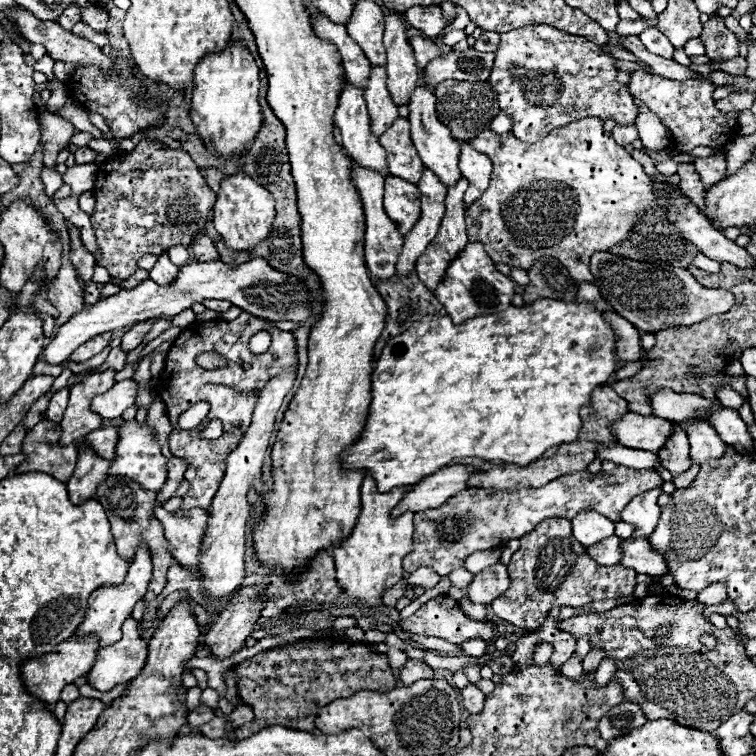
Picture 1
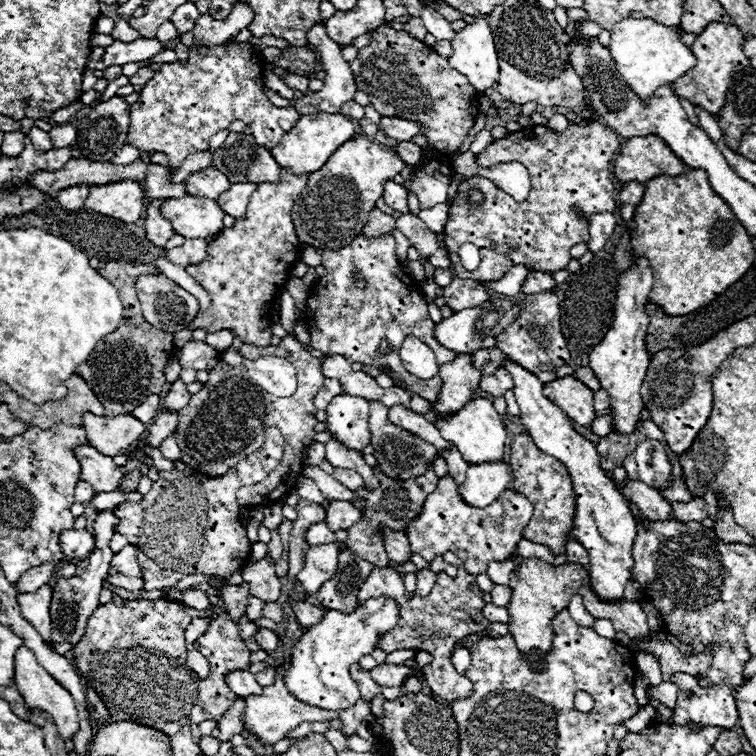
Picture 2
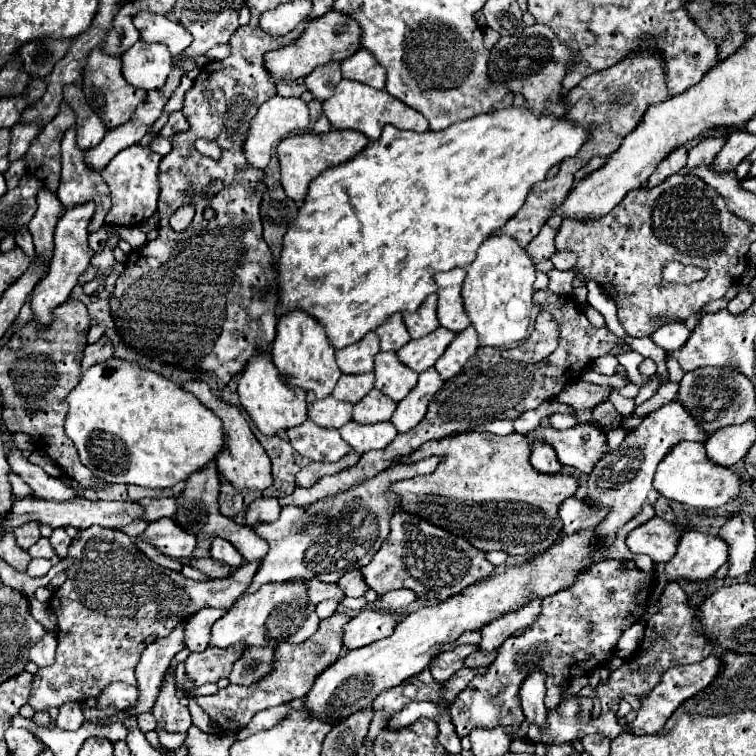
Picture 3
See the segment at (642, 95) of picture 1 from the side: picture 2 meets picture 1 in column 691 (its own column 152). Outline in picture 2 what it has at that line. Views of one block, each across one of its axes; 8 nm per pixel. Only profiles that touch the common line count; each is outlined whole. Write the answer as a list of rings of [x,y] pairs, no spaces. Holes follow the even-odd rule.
[[[230,42],[218,46],[190,46],[186,62],[172,62],[164,64],[162,70],[156,72],[148,84],[144,84],[140,98],[136,104],[130,106],[130,128],[128,128],[128,142],[144,152],[164,152],[168,156],[170,172],[176,172],[182,162],[194,152],[206,152],[210,146],[210,138],[218,132],[228,128],[234,120],[242,120],[256,142],[266,146],[268,150],[274,148],[280,138],[298,122],[300,114],[290,108],[278,108],[268,102],[264,94],[264,76],[262,76],[264,60],[248,42]]]

